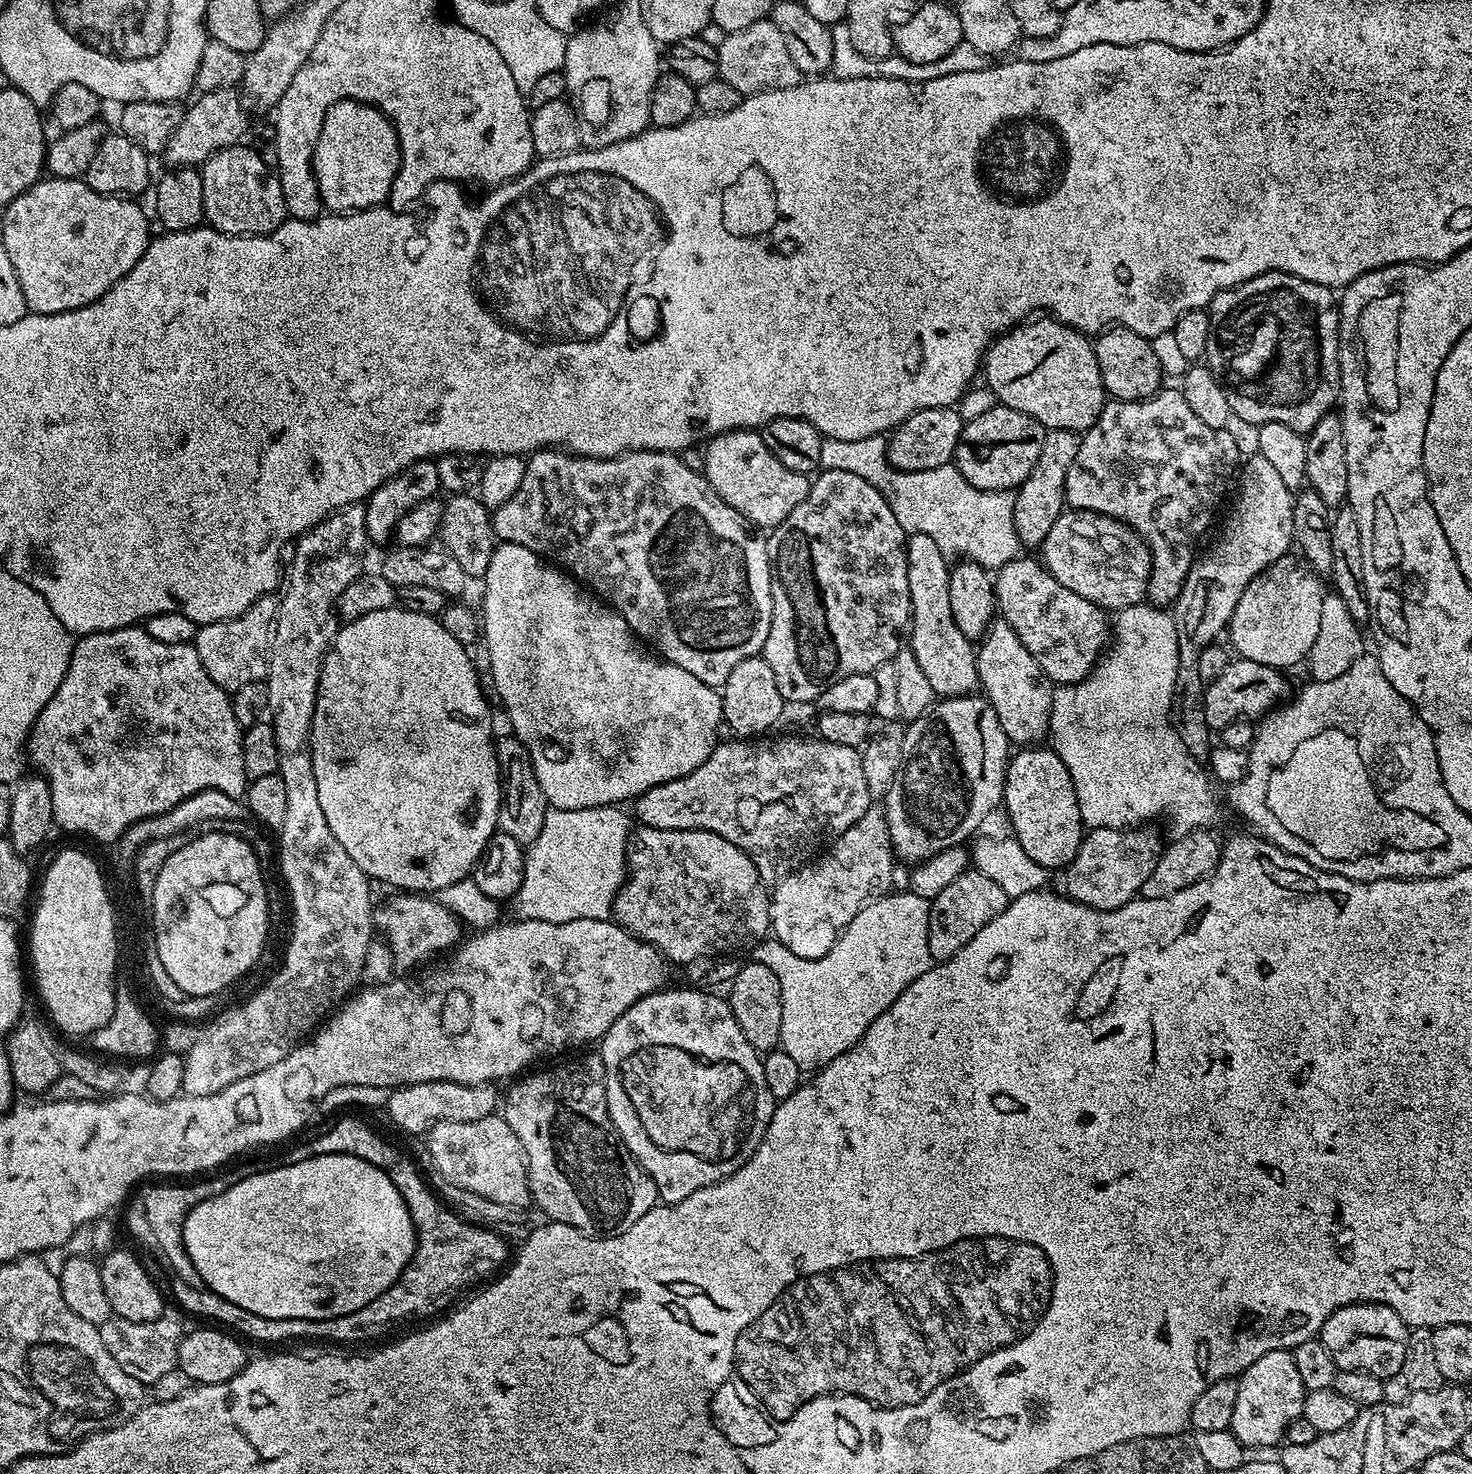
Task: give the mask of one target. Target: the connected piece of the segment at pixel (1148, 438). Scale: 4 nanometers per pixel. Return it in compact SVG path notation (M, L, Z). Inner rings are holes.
M1165 387L1157 392L1149 400L1109 399L1105 403L1102 414L1094 422L1094 426L1081 435L1078 454L1066 474L1066 486L1064 487L1064 499L1069 509L1081 512L1096 512L1100 516L1112 516L1116 520L1127 524L1148 545L1148 551L1152 553L1152 573L1148 579L1147 599L1156 606L1172 606L1177 603L1180 592L1183 590L1184 583L1187 580L1188 571L1191 570L1192 563L1198 556L1196 543L1207 534L1208 527L1215 522L1216 511L1219 510L1220 503L1223 502L1224 495L1228 492L1228 483L1231 482L1232 475L1234 475L1233 480L1237 475L1238 462L1236 466L1236 459L1240 456L1240 448L1236 445L1236 440L1231 436L1231 431L1228 428L1206 426L1206 422L1202 422L1202 418L1198 418L1198 414L1194 414L1194 410L1190 410L1190 406L1186 406L1186 398L1183 391L1176 389L1175 392L1174 389L1167 388Z

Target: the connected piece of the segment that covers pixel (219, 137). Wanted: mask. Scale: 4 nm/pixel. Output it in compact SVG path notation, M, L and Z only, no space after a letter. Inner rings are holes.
M227 88L197 95L197 100L187 105L178 130L174 130L164 148L163 159L168 159L172 166L200 166L218 150L239 145L248 128L248 112L244 109L245 101L236 94L233 89Z

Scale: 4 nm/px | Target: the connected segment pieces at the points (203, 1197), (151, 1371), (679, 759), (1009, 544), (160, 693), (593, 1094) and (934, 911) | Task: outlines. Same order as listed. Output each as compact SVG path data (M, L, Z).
M240 1168L230 1172L217 1173L214 1178L202 1178L200 1182L194 1184L184 1184L188 1182L160 1182L160 1185L149 1185L147 1190L146 1210L148 1210L148 1220L151 1220L152 1228L155 1228L156 1236L159 1236L158 1249L168 1259L168 1264L174 1270L175 1278L181 1279L182 1282L188 1283L192 1287L201 1287L200 1275L198 1270L194 1270L194 1262L190 1262L190 1258L184 1249L184 1224L190 1210L196 1205L216 1197L223 1190L229 1189L235 1183L240 1182L247 1175L247 1169Z
M113 1314L98 1326L102 1346L110 1358L114 1358L114 1362L118 1362L130 1378L142 1385L153 1386L163 1375L170 1374L177 1367L182 1329L179 1322L171 1320L170 1316L159 1316L154 1322L130 1322Z
M500 542L497 543L494 554L490 558L490 566L482 578L482 584L484 584L482 636L486 644L488 640L488 660L492 663L492 680L496 683L496 692L500 695L505 710L508 711L508 720L512 723L511 731L528 748L534 774L542 786L542 794L548 799L552 808L586 810L620 806L625 803L623 800L635 801L643 792L654 786L674 782L674 778L682 778L698 770L698 766L702 766L702 762L710 758L713 748L718 743L716 735L719 734L720 728L722 732L724 715L720 692L706 682L694 678L690 670L682 670L682 666L670 664L655 655L647 656L640 649L641 641L634 638L632 627L626 622L626 618L620 615L611 604L589 591L581 581L573 578L567 571L553 566L545 557L526 546Z
M882 434L855 439L854 442L823 439L819 455L820 468L845 470L865 478L887 498L898 524L907 535L920 533L934 538L946 558L963 558L983 568L995 570L1021 555L1022 545L1013 524L1015 495L1011 491L980 491L962 478L953 463L924 471L889 468L887 441L887 437Z
M133 626L119 628L113 632L90 632L75 641L68 673L64 675L64 681L58 686L54 698L50 698L50 702L38 714L36 724L28 736L26 756L30 764L32 759L32 764L36 767L33 769L48 781L55 827L65 828L68 832L77 832L80 836L89 836L92 840L101 840L102 843L111 845L119 840L121 834L134 822L168 812L202 790L222 790L222 794L243 797L250 781L246 766L242 762L241 739L242 729L234 718L232 697L216 685L210 674L206 674L206 666L202 666L202 658L198 658L195 643L158 642L158 638L150 638L150 634L144 631L143 627Z
M592 1054L569 1064L560 1064L557 1068L548 1068L545 1072L535 1072L528 1074L533 1076L517 1079L508 1097L502 1100L504 1121L514 1134L518 1134L518 1142L522 1142L522 1150L528 1160L528 1185L532 1187L535 1207L540 1207L549 1221L569 1224L593 1236L617 1236L630 1230L642 1214L656 1207L658 1193L656 1184L640 1165L637 1153L628 1149L627 1142L620 1137L608 1113L610 1092L606 1085L604 1059Z
M967 870L956 877L937 897L930 901L928 910L928 941L933 961L950 960L986 922L998 918L1004 907L1008 905L1009 897L1002 887L985 874L975 870Z

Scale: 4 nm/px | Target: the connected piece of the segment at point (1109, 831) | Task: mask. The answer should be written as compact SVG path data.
M1144 826L1091 829L1080 843L1078 854L1063 873L1064 884L1068 887L1067 895L1094 910L1118 910L1129 904L1131 900L1137 899L1142 890L1142 882L1146 882L1146 878L1150 878L1150 870L1154 870L1158 855L1156 836L1152 832L1147 832L1148 830Z

